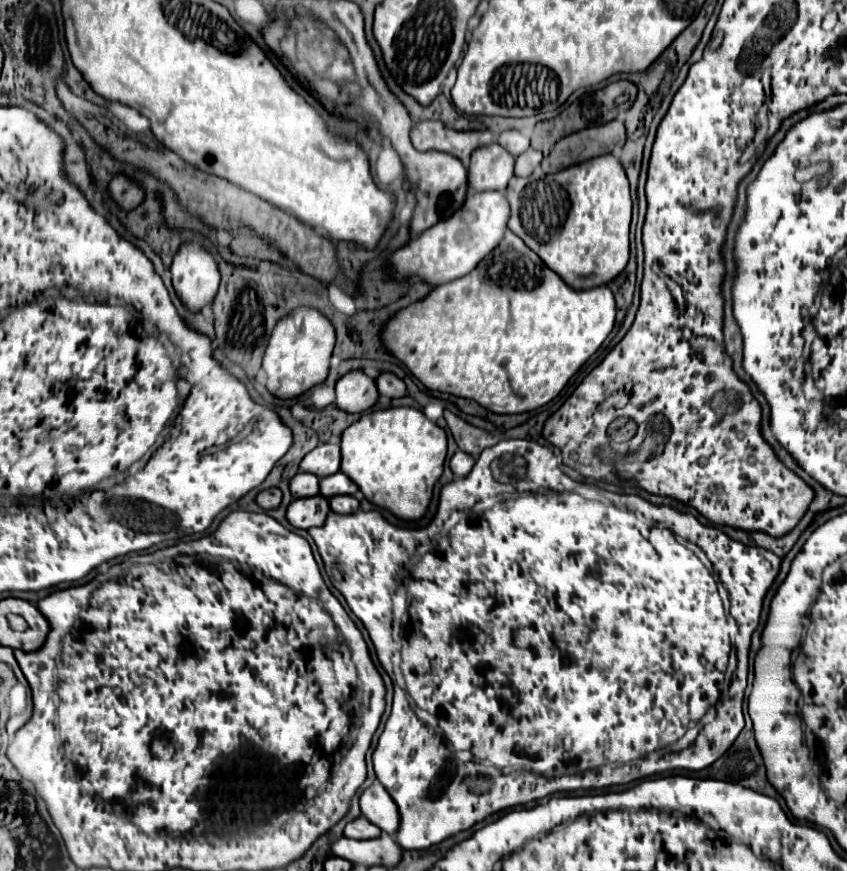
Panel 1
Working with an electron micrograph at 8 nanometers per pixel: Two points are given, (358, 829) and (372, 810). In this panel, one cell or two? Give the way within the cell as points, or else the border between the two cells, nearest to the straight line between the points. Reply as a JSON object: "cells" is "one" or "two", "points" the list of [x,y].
{"cells":"two","points":[[362,815],[366,817],[366,819],[368,819],[370,823],[377,825],[383,832]]}

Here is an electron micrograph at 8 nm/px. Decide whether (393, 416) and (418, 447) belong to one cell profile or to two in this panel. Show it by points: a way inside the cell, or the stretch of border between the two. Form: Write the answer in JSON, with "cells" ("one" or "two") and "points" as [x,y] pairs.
{"cells":"one","points":[[402,433]]}

